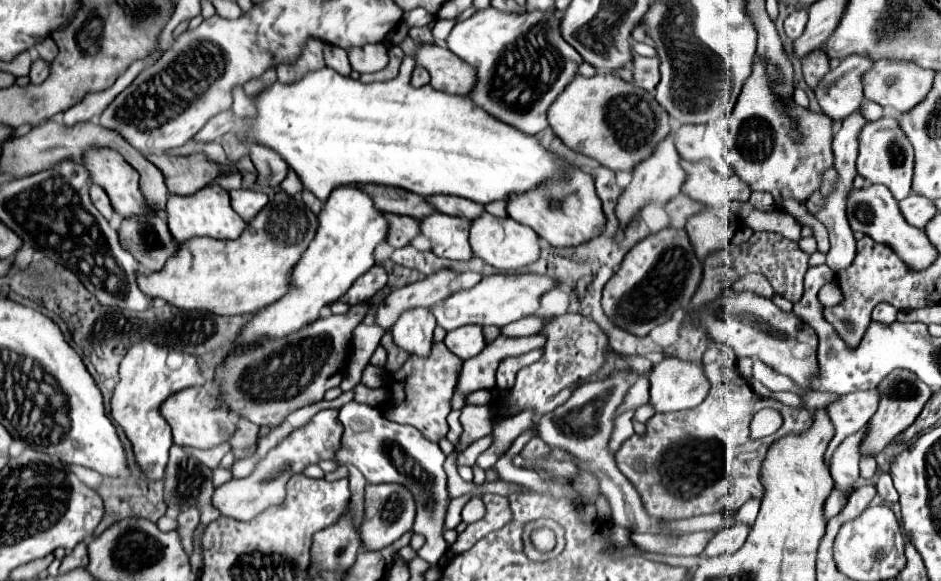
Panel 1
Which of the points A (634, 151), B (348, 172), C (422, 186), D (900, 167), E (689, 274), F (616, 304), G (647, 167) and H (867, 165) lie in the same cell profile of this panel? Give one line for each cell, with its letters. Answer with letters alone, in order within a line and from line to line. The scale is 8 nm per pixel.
A
B C
D H
E F
G

